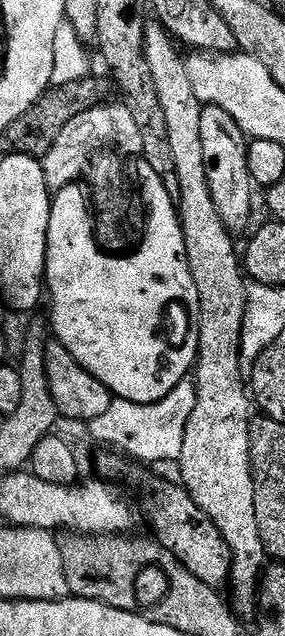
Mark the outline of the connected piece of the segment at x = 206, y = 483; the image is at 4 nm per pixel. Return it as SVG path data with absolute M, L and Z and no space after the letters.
M156 18L150 19L145 25L145 57L147 58L147 66L151 66L151 78L155 78L155 91L159 94L159 102L163 105L163 114L167 117L167 135L169 141L171 141L171 154L175 158L175 172L179 178L179 194L177 198L179 199L179 215L181 218L181 229L183 230L183 242L187 246L187 262L191 266L191 274L195 278L195 286L199 290L199 314L195 318L195 327L199 330L199 346L197 347L197 362L195 365L197 401L195 402L195 410L191 411L191 416L187 419L186 434L183 437L183 450L181 451L181 458L179 461L182 480L180 480L180 483L183 485L185 491L188 492L192 500L197 503L197 509L203 514L207 514L207 518L211 518L211 522L215 522L219 534L223 534L223 538L227 542L227 546L233 557L233 565L229 571L229 579L231 581L231 589L233 588L231 607L234 613L241 618L246 618L245 616L252 617L257 611L259 577L266 567L267 553L263 546L263 538L259 534L259 522L255 518L255 486L253 485L253 467L251 466L251 454L249 453L249 426L251 423L249 404L251 408L251 396L247 391L246 381L242 379L240 372L241 330L243 328L246 304L251 296L249 292L245 293L247 277L243 267L242 257L239 255L239 248L236 248L236 246L233 245L233 240L235 240L234 233L229 232L227 226L223 226L223 218L219 218L219 210L215 206L215 198L211 198L211 190L207 186L207 170L203 166L203 130L199 126L199 118L201 117L203 105L199 102L199 98L195 98L195 86L191 86L191 78L187 78L185 56L183 55L182 49L179 47L178 41L170 36L160 20Z

